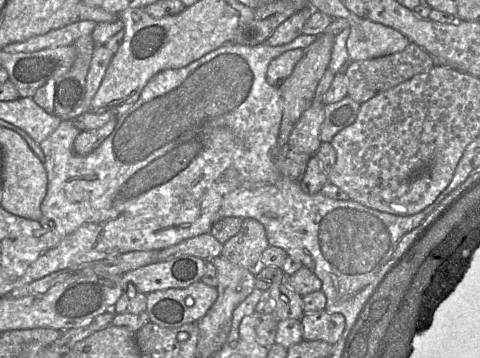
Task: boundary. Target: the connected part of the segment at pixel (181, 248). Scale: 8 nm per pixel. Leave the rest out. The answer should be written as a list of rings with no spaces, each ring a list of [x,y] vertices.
[[[205,233],[155,252],[157,252],[157,261],[164,261],[179,255],[192,255],[205,261],[212,261],[221,255],[222,247],[223,244],[211,234]]]

